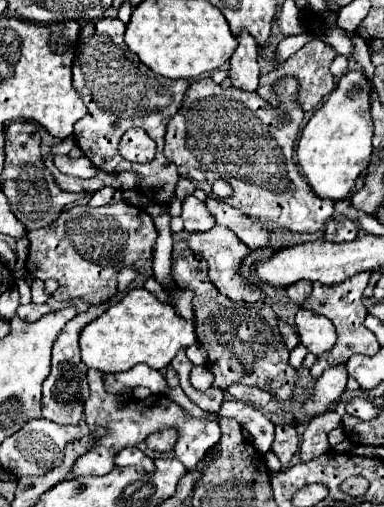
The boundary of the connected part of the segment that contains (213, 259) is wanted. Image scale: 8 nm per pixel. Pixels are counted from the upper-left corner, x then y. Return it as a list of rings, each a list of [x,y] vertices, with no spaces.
[[[214,226],[212,230],[208,232],[202,232],[202,234],[192,234],[188,238],[188,246],[196,252],[200,252],[206,260],[208,260],[208,276],[210,280],[226,294],[230,296],[232,300],[246,300],[246,302],[256,302],[260,300],[260,292],[252,292],[254,290],[254,284],[250,284],[248,280],[240,278],[236,272],[238,272],[238,266],[242,262],[242,258],[248,254],[248,246],[242,244],[238,238],[234,238],[234,234],[230,234],[230,230],[226,230],[224,226]]]

